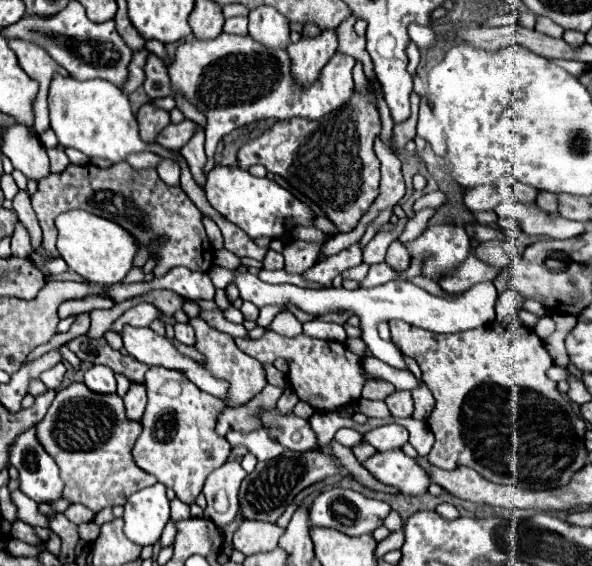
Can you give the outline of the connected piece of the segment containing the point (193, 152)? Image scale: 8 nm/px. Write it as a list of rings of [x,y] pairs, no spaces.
[[[198,132],[196,136],[192,136],[190,144],[184,146],[182,150],[182,156],[188,160],[188,166],[190,166],[190,172],[196,180],[196,184],[200,188],[204,188],[206,184],[206,172],[204,172],[204,166],[208,162],[206,158],[206,152],[204,152],[204,132]]]

